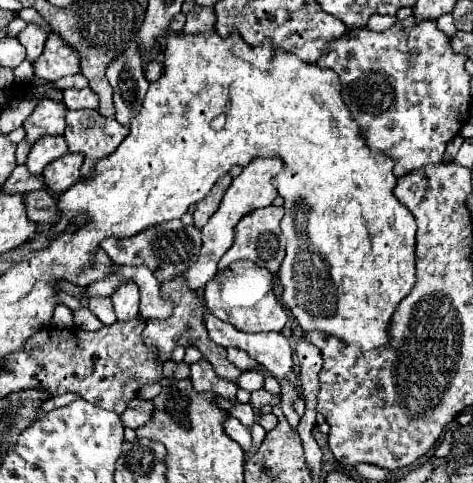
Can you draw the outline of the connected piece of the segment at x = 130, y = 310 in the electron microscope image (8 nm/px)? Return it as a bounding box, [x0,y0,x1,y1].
[111,284,139,320]

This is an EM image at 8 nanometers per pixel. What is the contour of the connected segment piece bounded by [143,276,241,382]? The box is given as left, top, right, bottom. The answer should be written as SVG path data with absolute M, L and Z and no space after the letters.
M177 276L173 280L161 282L161 294L165 294L165 296L169 296L173 300L173 304L175 304L173 316L169 320L149 320L145 330L143 330L143 342L147 346L155 346L159 350L161 362L169 360L175 346L185 346L185 348L187 346L197 346L201 350L201 354L205 356L205 360L213 366L217 376L235 382L235 378L239 376L241 370L227 360L227 350L223 346L217 346L215 342L211 342L209 336L205 334L205 326L203 326L203 310L205 310L205 306L203 306L203 300L197 296L195 290L189 290L185 276Z

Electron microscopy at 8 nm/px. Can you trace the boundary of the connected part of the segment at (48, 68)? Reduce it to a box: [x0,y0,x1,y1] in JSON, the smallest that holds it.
[33,32,79,82]

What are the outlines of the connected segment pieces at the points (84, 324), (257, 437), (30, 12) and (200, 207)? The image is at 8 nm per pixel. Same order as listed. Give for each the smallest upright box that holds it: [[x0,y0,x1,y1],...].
[[73,306,103,330],[245,422,267,462],[18,8,51,32],[193,174,233,228]]

